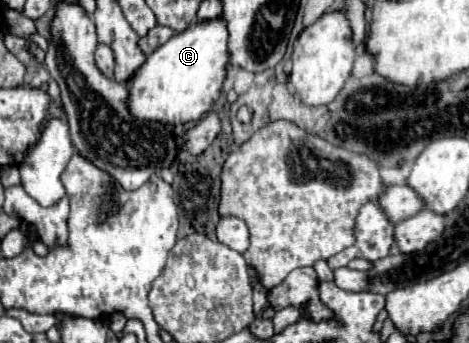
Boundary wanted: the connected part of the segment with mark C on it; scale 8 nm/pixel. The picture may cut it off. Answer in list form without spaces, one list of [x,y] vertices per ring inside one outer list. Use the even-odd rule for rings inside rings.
[[[213,19],[185,29],[147,55],[145,65],[127,81],[129,113],[137,119],[171,125],[199,121],[219,99],[221,85],[227,77],[227,37],[225,21]]]

